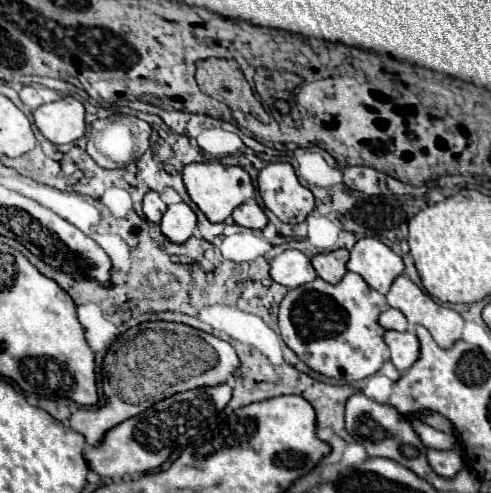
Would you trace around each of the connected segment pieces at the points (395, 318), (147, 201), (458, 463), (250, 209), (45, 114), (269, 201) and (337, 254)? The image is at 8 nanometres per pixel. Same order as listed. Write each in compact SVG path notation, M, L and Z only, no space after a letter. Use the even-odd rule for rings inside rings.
M386 309L382 315L380 315L380 325L386 329L386 331L400 331L400 333L404 333L404 331L408 331L408 321L406 321L406 317L398 311L398 309Z
M148 191L144 195L144 215L150 223L160 223L162 215L166 213L166 203L160 199L156 191Z
M430 449L428 451L428 463L442 477L454 477L464 467L462 451L460 449L452 449L452 451Z
M248 201L248 203L240 205L238 209L234 209L232 217L234 217L236 225L248 227L248 229L264 229L268 223L264 211L260 209L260 205L256 201Z
M74 97L40 105L32 115L40 133L56 145L72 143L84 135L84 105Z
M270 163L258 173L264 205L284 223L302 223L314 211L314 195L302 187L290 163Z
M338 249L338 251L332 251L332 253L320 253L320 255L312 257L312 267L316 269L318 277L336 285L346 273L348 257L350 255L348 255L346 249Z

